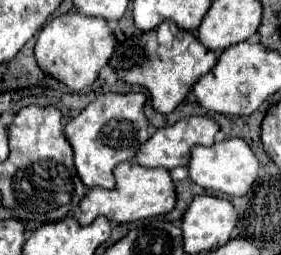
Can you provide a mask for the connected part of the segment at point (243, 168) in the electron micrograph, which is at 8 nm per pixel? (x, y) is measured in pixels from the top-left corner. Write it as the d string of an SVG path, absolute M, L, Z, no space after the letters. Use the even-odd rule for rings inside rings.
M229 138L223 142L215 142L213 146L191 148L191 160L187 164L187 170L189 170L189 180L205 190L221 192L225 196L245 196L257 178L259 162L245 140Z

